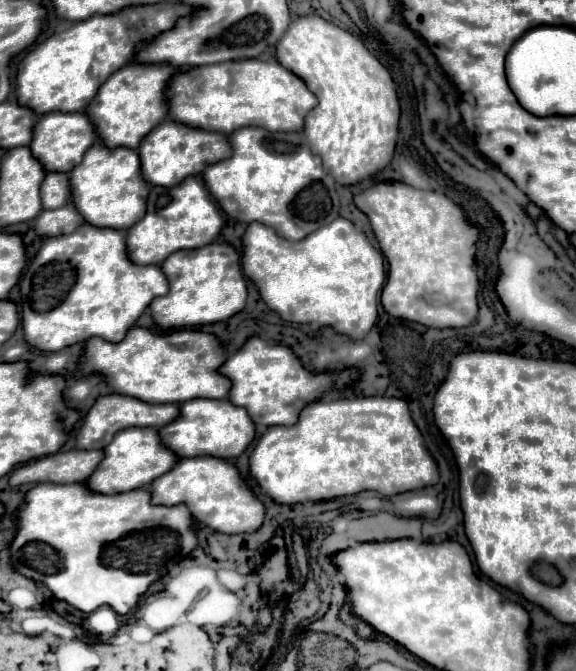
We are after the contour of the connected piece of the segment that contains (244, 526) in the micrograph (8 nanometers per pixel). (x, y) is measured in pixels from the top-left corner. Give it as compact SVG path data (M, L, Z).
M214 456L178 458L172 470L150 482L150 494L152 504L186 504L198 524L222 534L256 532L264 522L264 504L246 488L236 466Z

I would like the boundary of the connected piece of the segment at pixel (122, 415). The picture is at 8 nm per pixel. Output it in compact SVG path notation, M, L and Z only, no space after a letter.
M106 394L96 398L92 408L86 412L82 426L76 434L76 448L82 450L102 450L112 442L112 436L118 430L132 428L132 426L154 426L160 428L160 424L168 424L172 416L176 416L176 404L144 404L142 400L130 398L130 396L120 396L120 394Z

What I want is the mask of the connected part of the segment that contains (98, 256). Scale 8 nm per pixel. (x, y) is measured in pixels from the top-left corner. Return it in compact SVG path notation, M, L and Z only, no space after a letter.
M82 224L72 234L44 240L18 290L24 340L38 350L56 352L92 336L120 342L152 298L168 292L168 282L160 266L138 266L128 260L122 232Z

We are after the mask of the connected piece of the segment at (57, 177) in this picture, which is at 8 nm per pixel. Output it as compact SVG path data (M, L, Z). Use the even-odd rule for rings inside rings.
M48 172L40 186L42 208L60 208L68 204L68 176L60 172Z

